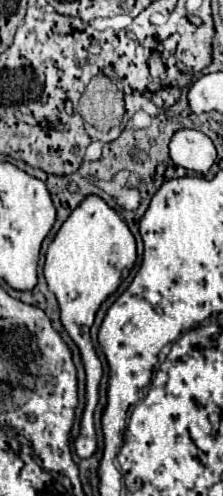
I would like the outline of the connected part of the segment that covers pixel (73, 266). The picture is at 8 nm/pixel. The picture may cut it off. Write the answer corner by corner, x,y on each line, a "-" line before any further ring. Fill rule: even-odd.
87,195
75,211
67,217
67,221
61,225
53,241
49,243
47,255
45,255
45,279
49,283
49,289
59,301
61,309
61,323
69,337
75,341
75,345
81,351
83,367
85,367
85,409
81,415
81,429
75,439
75,451
81,459
87,459
97,449
95,439
95,423
93,423
93,411
99,403
99,381
103,375
101,361
93,349
89,329
95,321
95,313
101,307
101,303
117,291
117,287
123,283
123,279
129,275
137,261
135,251
135,237
129,231
123,217
111,209
101,197

